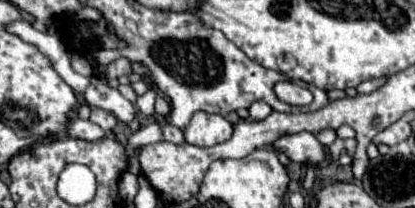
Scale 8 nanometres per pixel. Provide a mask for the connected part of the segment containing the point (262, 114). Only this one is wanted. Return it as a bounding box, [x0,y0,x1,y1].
[249,101,273,121]

